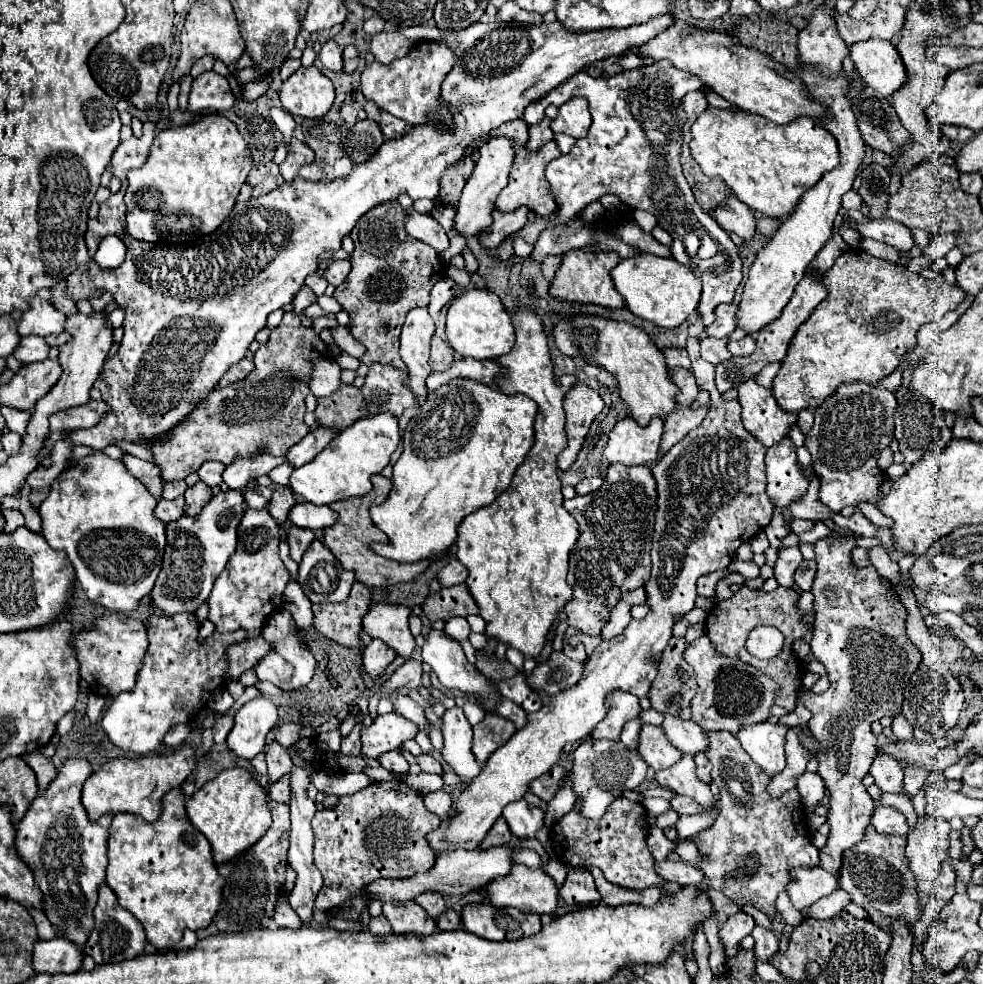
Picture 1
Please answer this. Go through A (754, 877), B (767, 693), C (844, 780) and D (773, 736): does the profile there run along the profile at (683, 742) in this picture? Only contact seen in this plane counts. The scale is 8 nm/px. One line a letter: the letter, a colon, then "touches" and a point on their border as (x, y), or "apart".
A: touches (706, 741)
B: touches (697, 725)
C: apart
D: apart

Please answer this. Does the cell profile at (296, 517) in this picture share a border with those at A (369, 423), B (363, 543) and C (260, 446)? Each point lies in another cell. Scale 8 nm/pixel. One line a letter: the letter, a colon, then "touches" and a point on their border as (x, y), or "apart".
A: touches (318, 504)
B: touches (335, 520)
C: apart

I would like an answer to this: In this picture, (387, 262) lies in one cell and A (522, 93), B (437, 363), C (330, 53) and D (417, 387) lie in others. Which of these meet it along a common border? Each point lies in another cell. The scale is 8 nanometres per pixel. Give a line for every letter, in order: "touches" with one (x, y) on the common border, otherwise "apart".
A: touches (369, 210)
B: apart
C: apart
D: touches (400, 335)

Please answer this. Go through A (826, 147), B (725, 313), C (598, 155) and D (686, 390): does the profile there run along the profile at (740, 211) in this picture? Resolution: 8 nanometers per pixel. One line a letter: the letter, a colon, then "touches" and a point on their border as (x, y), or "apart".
A: touches (743, 203)
B: apart
C: touches (719, 224)
D: apart

